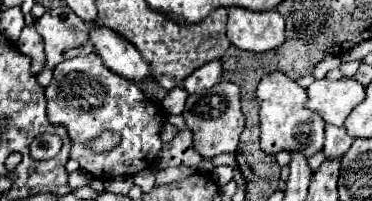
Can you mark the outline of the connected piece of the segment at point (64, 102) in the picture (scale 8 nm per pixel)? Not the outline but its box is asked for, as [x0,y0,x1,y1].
[46,52,164,180]

